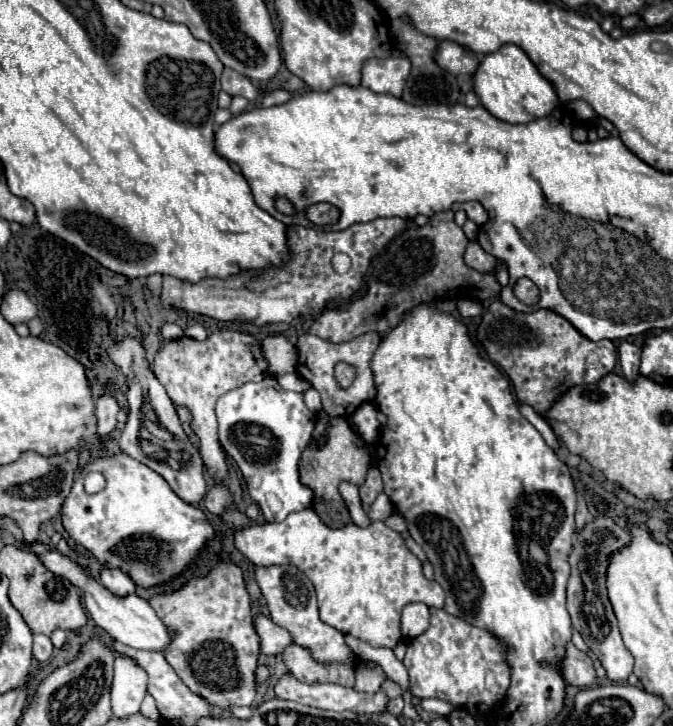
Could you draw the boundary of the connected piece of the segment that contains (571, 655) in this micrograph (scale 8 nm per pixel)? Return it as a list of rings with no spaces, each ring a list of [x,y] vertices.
[[[568,643],[566,647],[566,657],[560,663],[560,671],[564,679],[574,687],[584,689],[584,687],[596,685],[596,671],[594,671],[592,659],[586,653],[578,651],[572,643]]]

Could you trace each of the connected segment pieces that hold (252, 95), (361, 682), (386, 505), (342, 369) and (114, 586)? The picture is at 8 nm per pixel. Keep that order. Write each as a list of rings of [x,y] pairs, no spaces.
[[[224,69],[222,73],[222,91],[226,91],[228,95],[240,95],[240,97],[246,97],[248,101],[258,101],[260,95],[258,95],[258,89],[250,83],[250,79],[234,69]]]
[[[360,661],[356,665],[356,691],[368,691],[374,693],[378,691],[378,687],[382,685],[382,681],[386,679],[386,673],[382,671],[382,667],[374,661]]]
[[[380,493],[378,499],[370,505],[370,511],[368,511],[368,517],[372,521],[384,521],[386,517],[390,517],[394,513],[394,507],[392,503],[388,501],[388,495],[386,493]]]
[[[338,363],[338,367],[334,367],[334,377],[336,377],[338,385],[342,389],[346,389],[346,387],[352,385],[352,381],[356,377],[356,371],[354,371],[354,367],[348,367],[346,363]]]
[[[104,567],[102,573],[100,573],[100,583],[114,591],[116,595],[128,595],[128,593],[134,593],[134,581],[120,569],[108,569]]]

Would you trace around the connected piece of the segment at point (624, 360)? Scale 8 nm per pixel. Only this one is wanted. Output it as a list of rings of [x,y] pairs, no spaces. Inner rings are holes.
[[[624,341],[618,347],[618,357],[620,357],[624,379],[630,383],[634,383],[640,377],[640,355],[642,355],[640,347],[636,347],[630,341]]]

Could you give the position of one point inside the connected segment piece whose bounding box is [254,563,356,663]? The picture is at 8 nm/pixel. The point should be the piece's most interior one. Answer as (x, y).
(290, 596)

